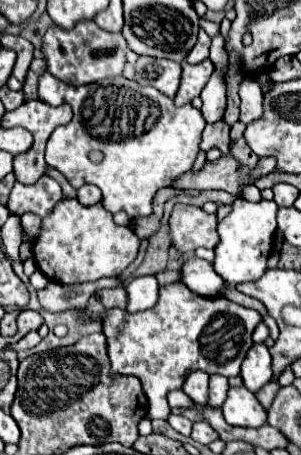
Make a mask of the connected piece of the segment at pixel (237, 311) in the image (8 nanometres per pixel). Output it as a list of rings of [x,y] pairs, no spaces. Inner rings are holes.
[[[171,283],[165,287],[159,287],[159,299],[157,305],[139,311],[139,313],[127,313],[125,309],[107,309],[101,313],[101,327],[107,339],[107,353],[111,359],[111,377],[119,375],[133,375],[141,379],[143,391],[148,399],[149,419],[167,419],[171,415],[171,409],[167,405],[167,393],[173,389],[181,389],[183,379],[195,371],[201,369],[209,375],[217,373],[223,377],[235,377],[239,375],[241,361],[245,359],[247,351],[251,349],[251,333],[255,325],[261,321],[261,315],[253,309],[247,309],[243,305],[237,305],[225,297],[201,297],[193,291],[189,291],[183,283]],[[217,315],[233,315],[235,317],[235,327],[209,327],[209,323]]]

